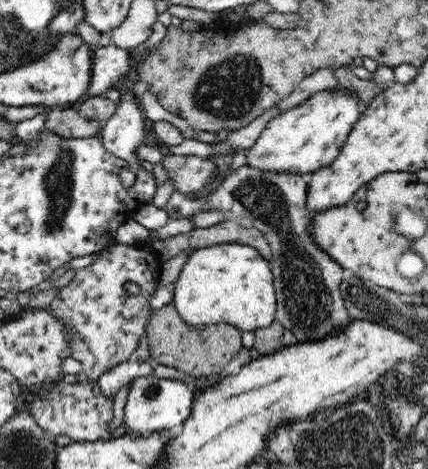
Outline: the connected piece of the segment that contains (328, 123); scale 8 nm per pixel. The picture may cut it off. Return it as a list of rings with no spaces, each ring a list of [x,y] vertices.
[[[346,88],[317,91],[306,101],[270,121],[254,143],[254,147],[248,150],[247,163],[264,170],[278,170],[278,172],[284,170],[292,173],[312,173],[314,170],[329,166],[334,158],[339,156],[342,145],[346,143],[348,134],[354,129],[361,115],[362,103],[356,92]]]

